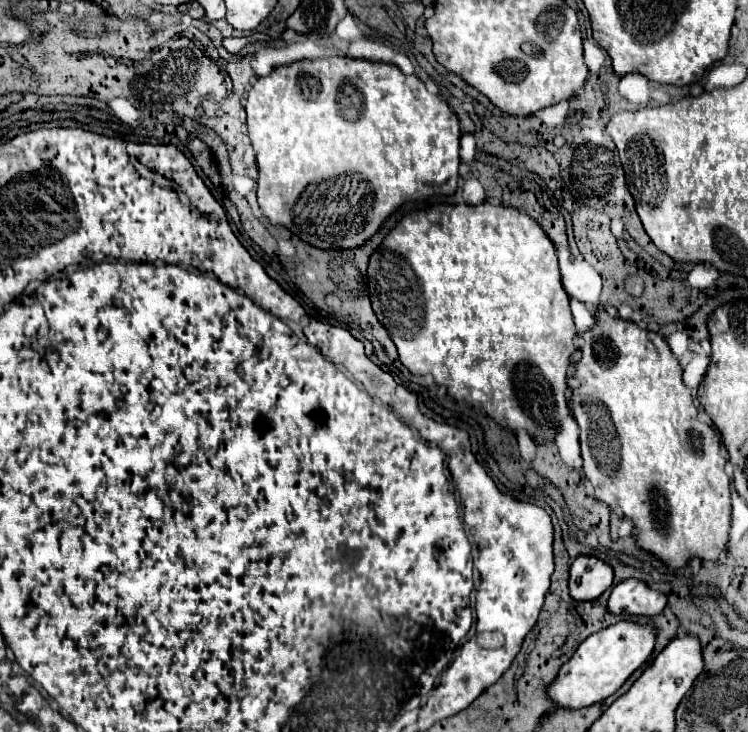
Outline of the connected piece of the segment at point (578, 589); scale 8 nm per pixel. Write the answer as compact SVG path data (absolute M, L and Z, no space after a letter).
M578 556L570 568L570 596L580 602L596 600L612 584L612 568L594 556Z

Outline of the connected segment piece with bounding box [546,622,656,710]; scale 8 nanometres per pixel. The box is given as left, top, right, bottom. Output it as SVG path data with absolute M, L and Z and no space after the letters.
M618 622L606 630L600 630L598 634L588 636L578 646L574 656L562 664L554 682L548 684L546 696L554 706L572 710L606 700L626 682L634 670L638 670L650 658L654 650L654 638L656 630L652 626L638 626L634 622Z

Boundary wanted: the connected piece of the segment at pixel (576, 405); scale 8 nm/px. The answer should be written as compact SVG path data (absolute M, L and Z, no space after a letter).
M600 310L596 314L596 318L598 318L596 330L588 330L586 334L582 334L582 340L584 340L584 346L580 348L582 358L576 362L576 378L578 378L580 386L572 392L572 414L574 414L574 420L578 422L578 428L580 428L580 446L582 446L582 458L584 458L584 474L588 474L588 480L594 486L594 496L598 500L602 500L610 508L620 508L622 518L632 520L634 528L638 530L636 532L636 546L646 550L646 552L650 552L650 554L654 554L668 568L684 568L692 558L718 562L720 552L728 546L730 510L732 510L732 504L730 504L730 478L724 472L726 460L720 454L720 442L718 442L714 430L698 420L698 410L694 406L694 398L692 398L690 390L686 388L686 384L682 382L682 368L680 368L678 360L672 356L668 342L664 342L664 338L660 334L644 330L644 328L640 328L634 322L628 322L628 320L622 320L622 318L612 318L604 310Z

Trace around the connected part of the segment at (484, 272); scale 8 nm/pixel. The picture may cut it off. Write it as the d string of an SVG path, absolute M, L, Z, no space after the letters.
M484 202L480 206L438 204L438 206L426 208L426 210L410 212L384 238L382 248L378 248L372 254L370 264L368 264L368 292L370 292L372 308L374 308L380 324L388 330L392 342L398 348L400 362L412 374L422 374L422 376L432 374L436 384L446 386L448 394L454 400L464 400L470 406L482 408L502 428L508 428L512 432L526 430L530 434L530 438L534 438L534 440L554 442L556 434L560 432L560 422L570 416L566 390L568 390L568 368L572 362L572 354L576 352L576 344L574 344L576 328L574 328L574 320L570 314L568 294L560 282L560 268L558 268L554 244L528 214L522 214L522 212L518 212L514 208L506 208L506 206L492 206L488 202Z

